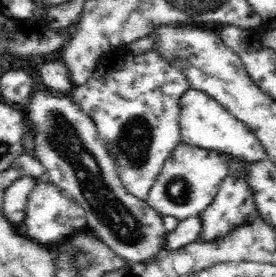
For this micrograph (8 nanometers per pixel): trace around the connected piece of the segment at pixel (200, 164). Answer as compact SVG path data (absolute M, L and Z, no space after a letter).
M181 143L166 160L160 176L150 189L148 205L162 217L173 216L180 221L196 218L210 206L227 175L228 164L220 153Z

